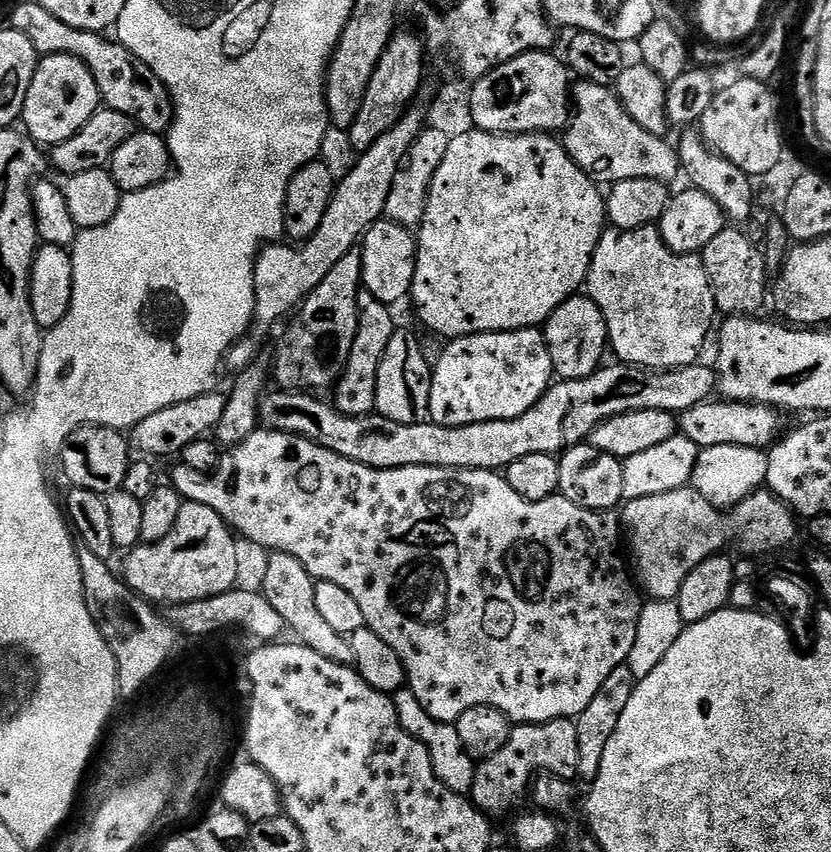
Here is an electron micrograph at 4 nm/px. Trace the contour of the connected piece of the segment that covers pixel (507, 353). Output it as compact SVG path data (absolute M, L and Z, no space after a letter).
M539 327L523 328L517 332L487 332L473 336L457 336L449 339L441 347L438 362L432 365L428 420L447 428L513 420L526 414L530 406L538 403L553 383L554 373L550 362L550 350Z

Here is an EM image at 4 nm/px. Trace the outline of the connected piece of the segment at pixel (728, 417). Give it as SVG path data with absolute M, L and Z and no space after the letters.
M712 403L699 404L678 416L679 435L696 443L699 449L710 446L754 446L767 449L781 435L781 413L777 409L769 408L767 404Z

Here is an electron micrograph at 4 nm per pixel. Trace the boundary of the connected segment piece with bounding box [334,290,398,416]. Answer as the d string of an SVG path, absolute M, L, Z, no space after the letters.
M363 290L358 294L358 334L344 366L344 375L334 385L334 407L342 414L367 416L376 412L378 366L382 366L382 354L386 354L386 346L390 346L390 338L398 330L398 324L392 321L392 312L393 309L374 298L374 294Z

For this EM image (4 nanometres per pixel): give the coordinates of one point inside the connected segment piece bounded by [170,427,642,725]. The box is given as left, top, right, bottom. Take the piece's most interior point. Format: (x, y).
(541, 610)

